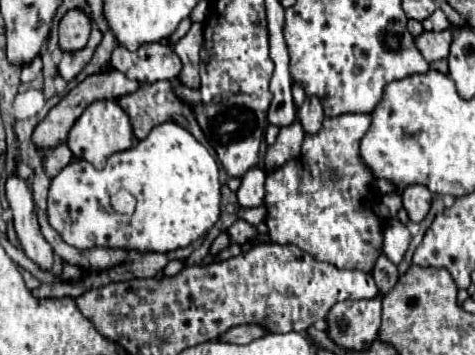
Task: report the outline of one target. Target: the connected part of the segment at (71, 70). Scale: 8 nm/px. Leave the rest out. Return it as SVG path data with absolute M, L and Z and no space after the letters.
M97 28L91 30L91 36L89 36L89 42L83 50L75 50L75 52L63 52L63 58L59 62L59 74L63 76L65 82L71 82L81 70L83 66L91 60L95 48L99 46L101 42L101 32Z

